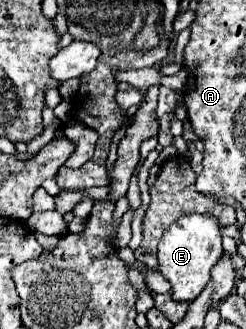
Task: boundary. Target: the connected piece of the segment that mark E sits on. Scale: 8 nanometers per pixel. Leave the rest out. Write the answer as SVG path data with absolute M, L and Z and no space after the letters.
M183 215L171 227L165 231L159 251L157 251L157 263L161 275L171 283L171 299L177 301L191 301L203 287L207 285L211 267L219 261L223 255L221 245L221 227L217 225L217 219L211 215Z

